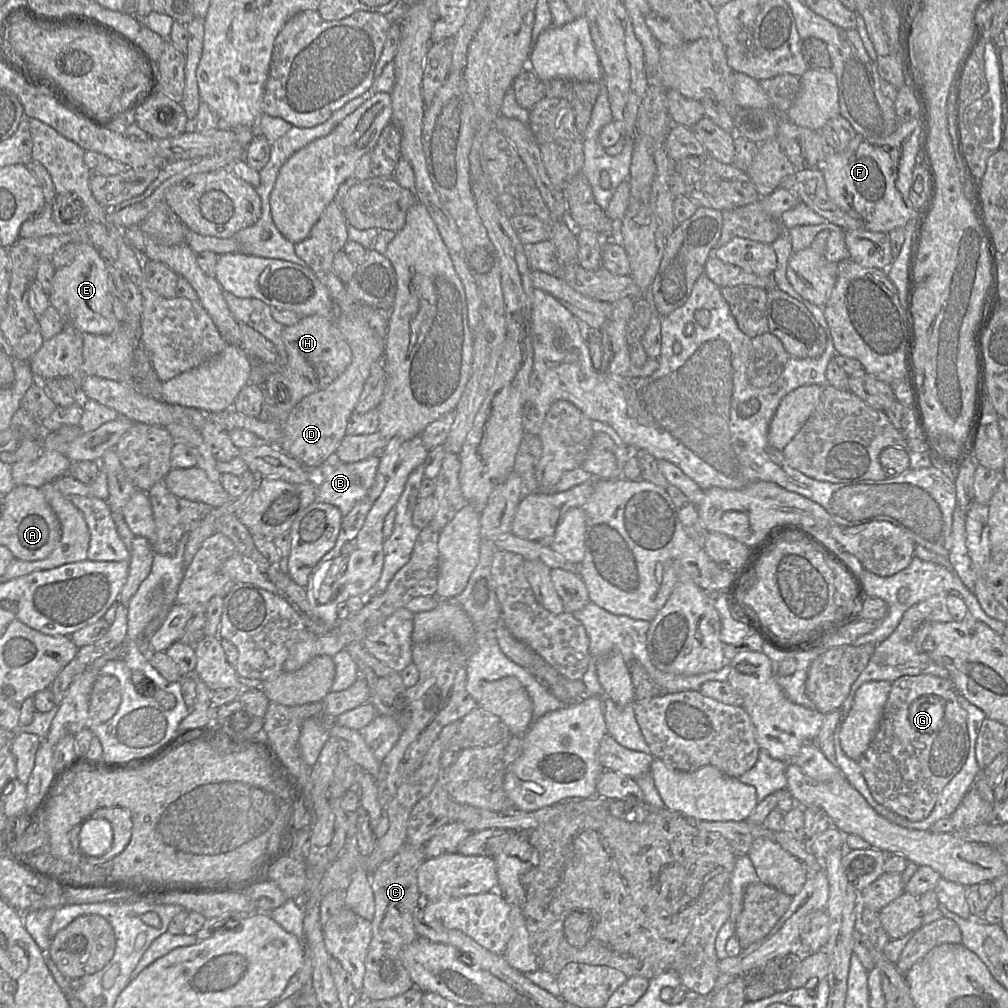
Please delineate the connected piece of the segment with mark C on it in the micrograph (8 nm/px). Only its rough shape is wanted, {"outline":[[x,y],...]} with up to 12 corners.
{"outline":[[405,843],[371,876],[362,994],[385,1000],[415,985],[401,951],[419,936],[417,871]]}

